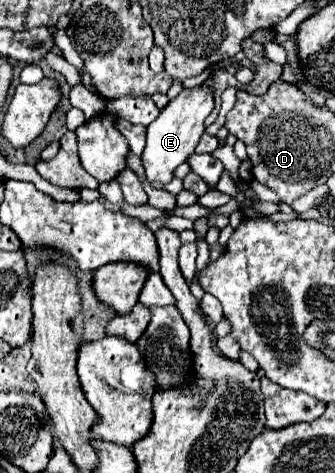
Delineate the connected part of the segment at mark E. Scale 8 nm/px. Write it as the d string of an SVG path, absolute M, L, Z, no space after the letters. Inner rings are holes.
M198 85L194 89L182 89L182 93L162 109L158 119L148 125L148 141L142 153L142 165L150 183L158 181L166 185L174 179L174 169L180 163L186 163L188 157L194 153L200 135L204 133L204 119L212 113L212 109L212 91L208 89L208 85Z

